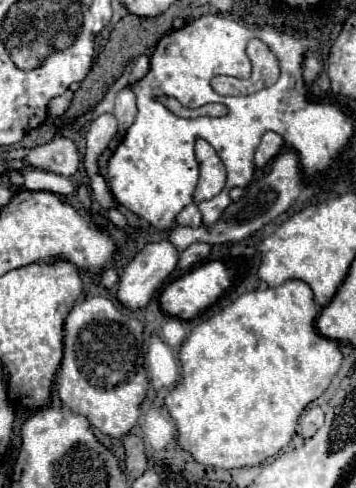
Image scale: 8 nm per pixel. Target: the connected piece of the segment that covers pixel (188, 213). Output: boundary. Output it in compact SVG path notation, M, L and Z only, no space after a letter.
M197 205L185 207L185 209L177 215L177 223L179 223L179 225L189 225L189 227L199 227L199 225L201 225L201 213L199 213Z

